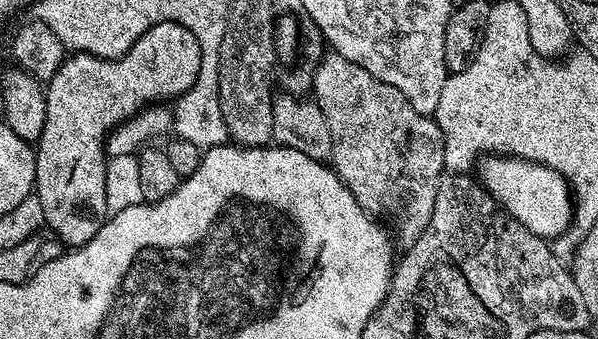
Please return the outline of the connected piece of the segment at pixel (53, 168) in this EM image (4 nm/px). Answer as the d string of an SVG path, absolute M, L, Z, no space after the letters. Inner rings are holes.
M162 21L149 31L140 33L137 43L133 43L133 47L129 47L123 57L112 59L77 53L68 56L57 75L53 75L53 79L46 82L45 127L34 146L36 175L33 193L41 199L46 228L51 228L55 232L52 234L62 241L64 246L78 247L89 243L89 239L93 239L93 235L101 231L103 222L108 218L105 177L109 160L106 150L107 137L110 133L148 105L178 99L198 81L200 71L201 47L195 36L177 23Z

